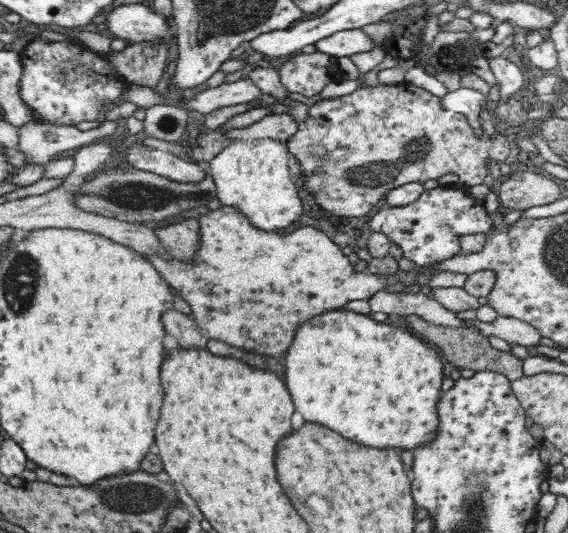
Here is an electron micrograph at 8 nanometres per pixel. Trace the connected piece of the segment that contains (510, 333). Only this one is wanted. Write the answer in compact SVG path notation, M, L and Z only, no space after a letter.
M498 316L492 323L474 322L483 335L494 335L505 339L508 344L522 345L529 349L535 347L542 335L533 325L510 316Z

